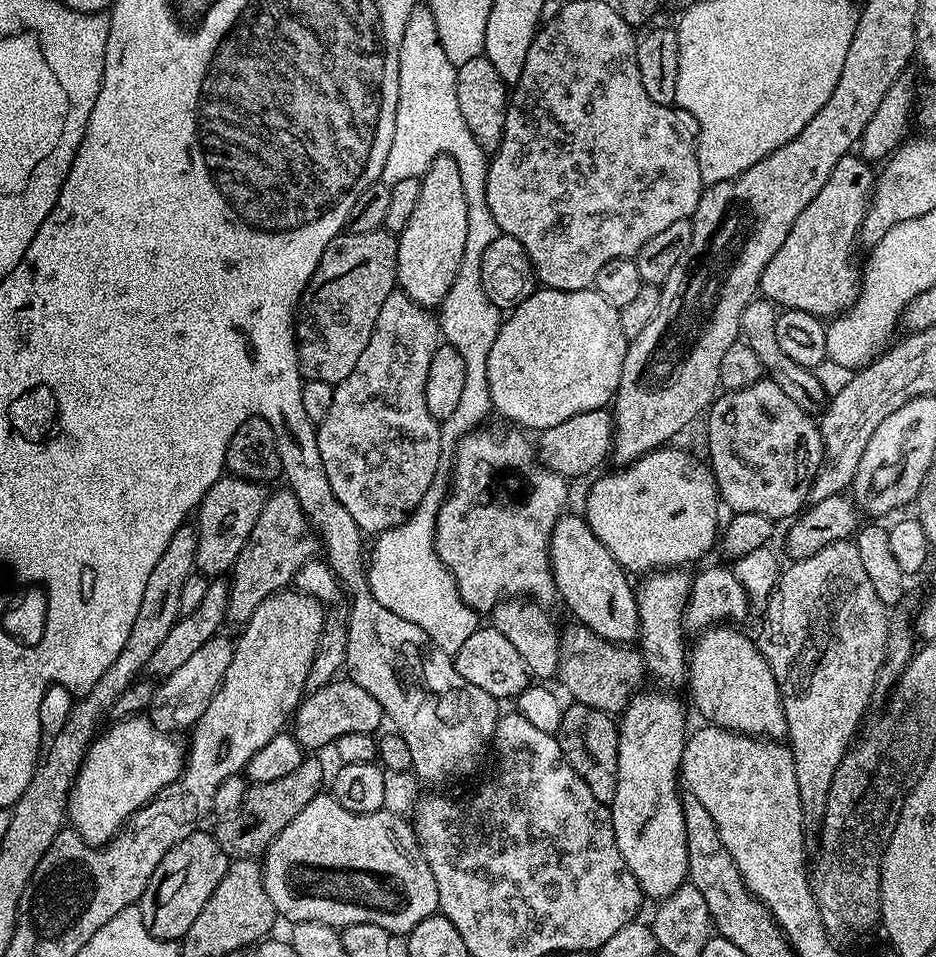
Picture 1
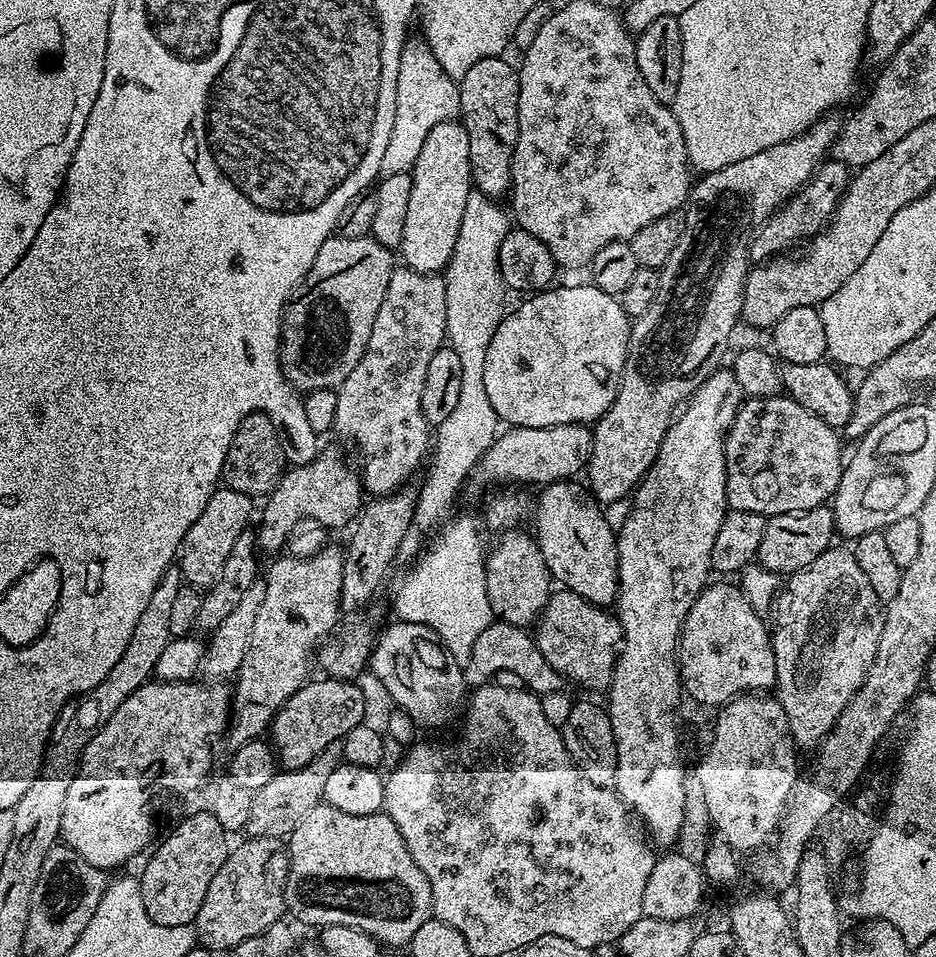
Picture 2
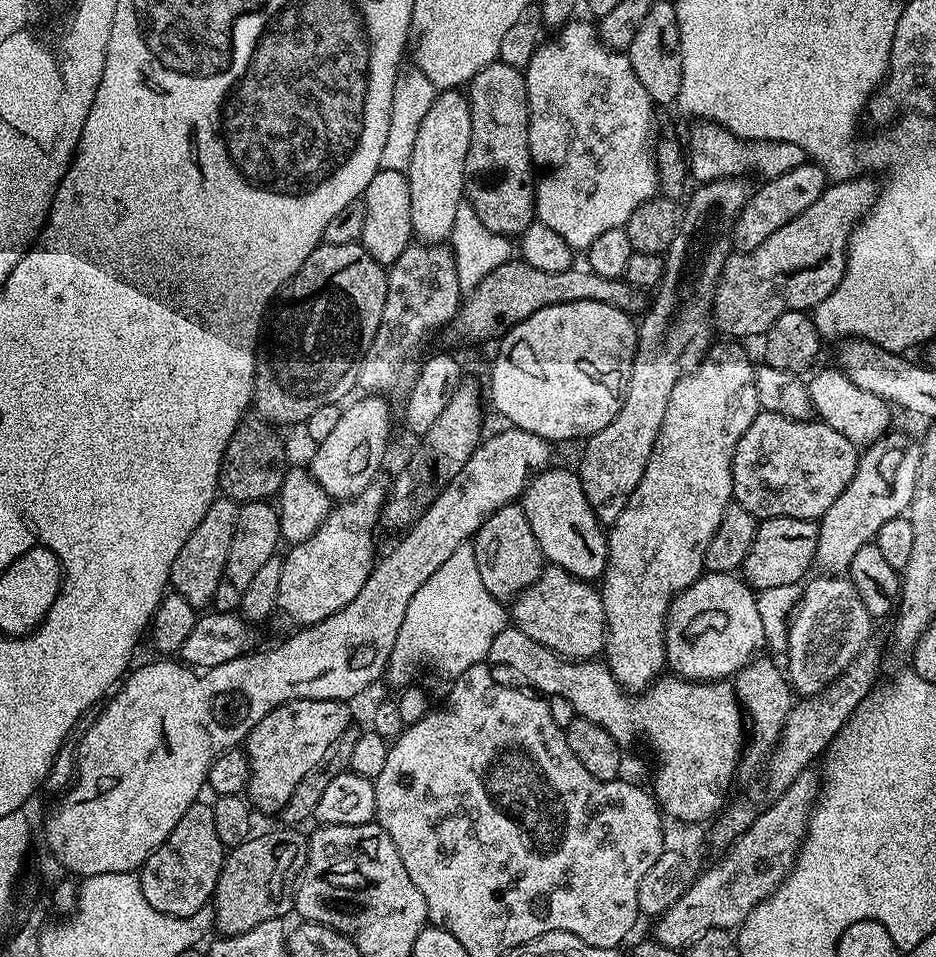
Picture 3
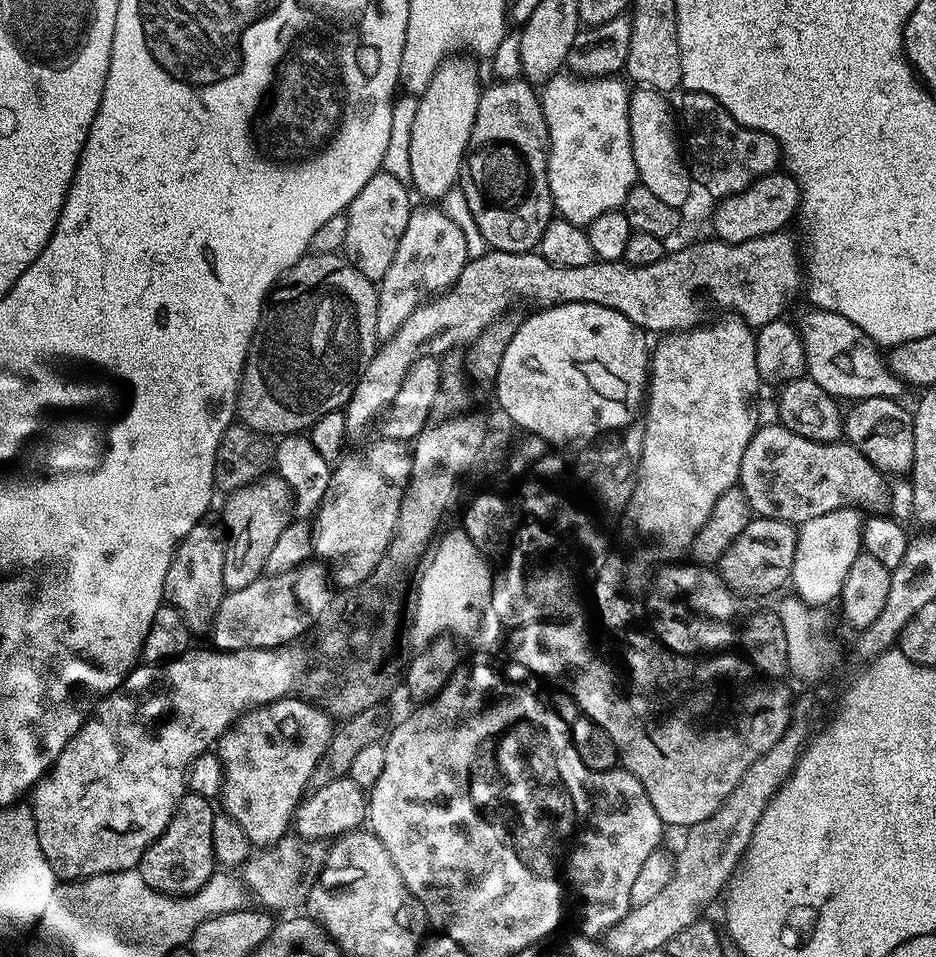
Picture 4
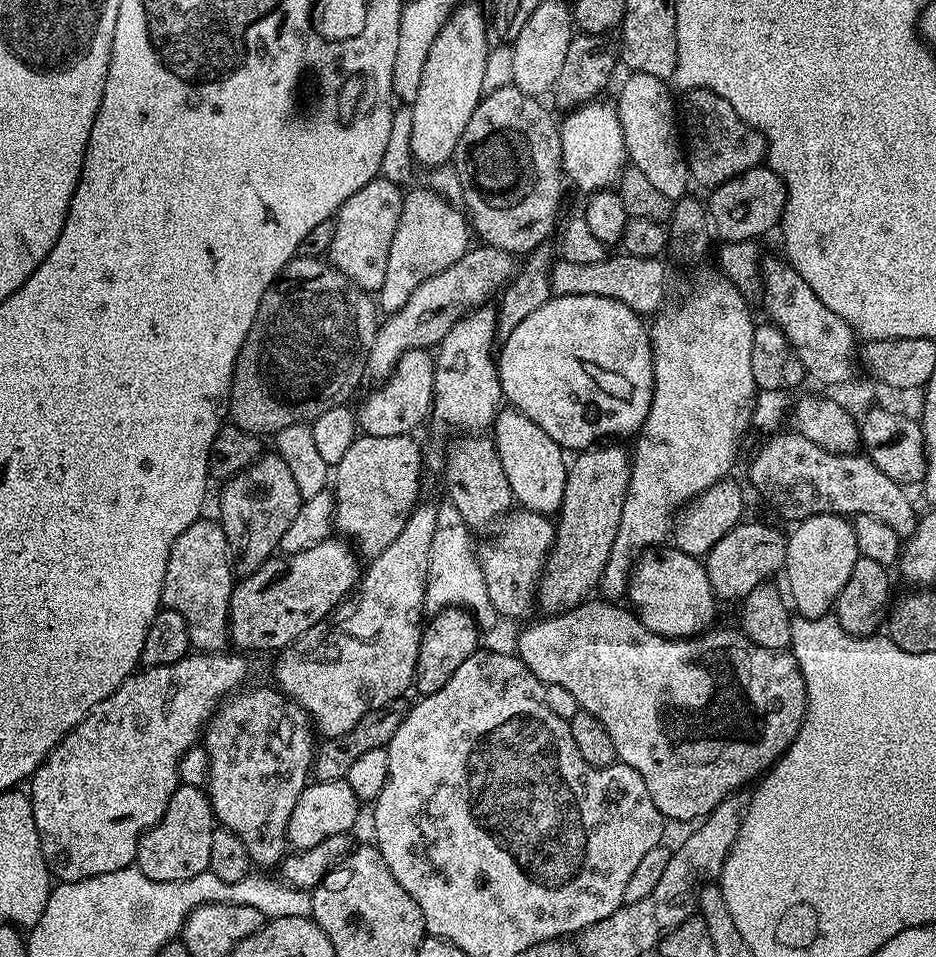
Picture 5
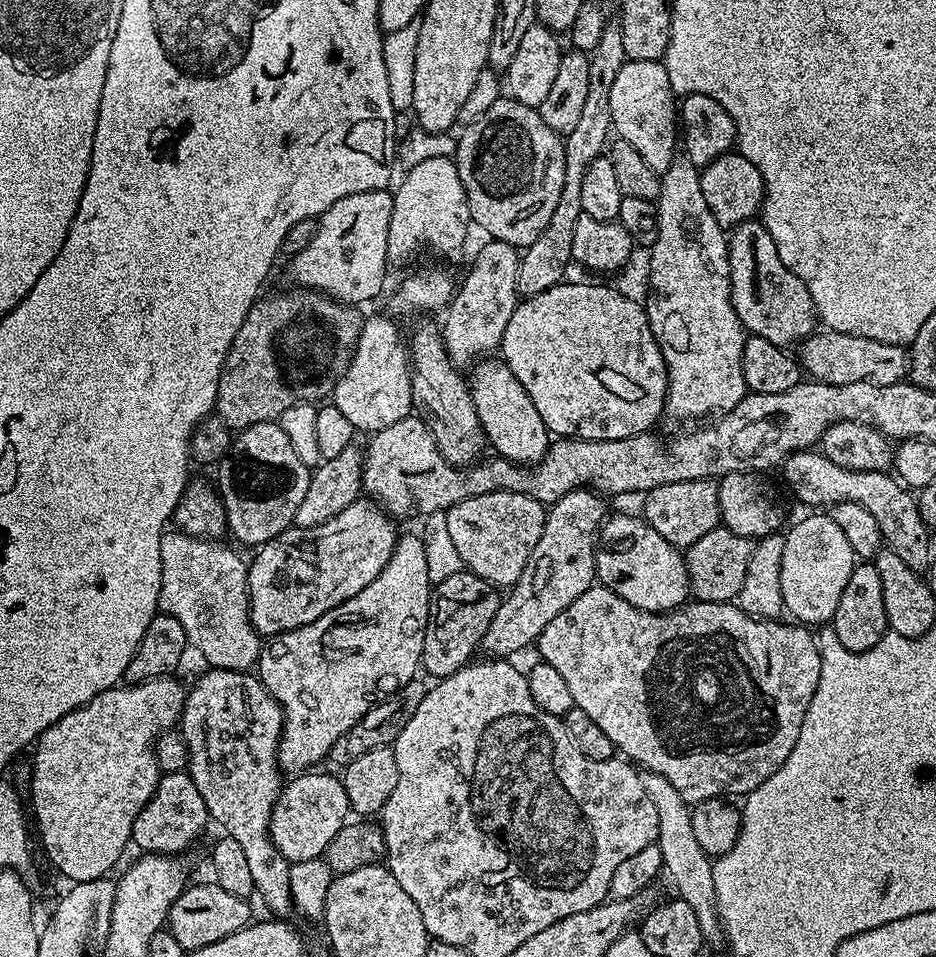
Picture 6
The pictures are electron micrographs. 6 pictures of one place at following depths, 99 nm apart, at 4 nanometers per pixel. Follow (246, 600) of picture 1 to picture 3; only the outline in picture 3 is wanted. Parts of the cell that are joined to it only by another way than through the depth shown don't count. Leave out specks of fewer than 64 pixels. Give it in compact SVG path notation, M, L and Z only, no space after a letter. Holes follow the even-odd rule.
M364 394L361 400L353 399L349 408L341 411L338 422L333 432L327 438L322 438L315 445L315 452L308 463L308 470L315 481L335 501L351 500L371 485L379 472L386 448L388 446L388 434L392 428L392 412L383 395Z

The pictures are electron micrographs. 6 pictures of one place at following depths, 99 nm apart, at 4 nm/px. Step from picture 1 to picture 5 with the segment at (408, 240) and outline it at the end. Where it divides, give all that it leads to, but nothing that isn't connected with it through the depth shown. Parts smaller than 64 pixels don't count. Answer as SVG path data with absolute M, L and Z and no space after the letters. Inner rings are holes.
M460 2L460 3L457 3L455 10L451 14L449 14L447 22L445 22L445 24L442 26L442 30L438 34L438 38L434 38L434 46L430 46L430 54L426 54L426 66L422 70L422 82L419 83L419 85L418 85L418 98L414 98L410 102L410 107L412 109L412 117L414 118L414 126L412 127L412 137L410 138L410 146L412 147L412 159L413 159L413 161L415 161L415 163L417 165L420 165L420 164L444 164L447 162L447 160L449 163L449 161L451 161L453 159L453 157L455 157L456 147L458 146L458 142L462 138L462 130L466 130L466 122L470 122L470 114L474 114L474 110L480 104L481 96L485 95L484 90L483 90L483 75L485 73L486 60L487 60L487 56L488 56L488 51L490 49L490 41L488 42L488 36L489 36L489 40L490 40L490 24L489 24L489 21L486 19L486 14L485 14L485 18L484 18L483 10L480 9L479 6L476 4L464 4L464 2Z

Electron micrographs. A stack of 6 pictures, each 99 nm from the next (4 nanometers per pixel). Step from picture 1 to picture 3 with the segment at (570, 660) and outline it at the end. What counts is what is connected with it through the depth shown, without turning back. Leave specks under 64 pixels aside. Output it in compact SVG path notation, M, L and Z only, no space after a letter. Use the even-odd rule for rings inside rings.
M555 566L545 567L539 580L516 595L510 604L510 620L526 638L534 638L534 642L566 660L590 660L599 657L606 648L608 623L604 620L599 591L589 581L577 580Z

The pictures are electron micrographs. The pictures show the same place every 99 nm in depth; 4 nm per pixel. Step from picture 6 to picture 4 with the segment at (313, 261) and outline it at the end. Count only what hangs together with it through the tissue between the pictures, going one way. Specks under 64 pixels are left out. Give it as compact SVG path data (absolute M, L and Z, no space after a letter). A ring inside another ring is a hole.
M378 171L351 202L346 213L349 229L346 232L344 248L351 263L359 272L366 274L374 282L379 282L390 270L390 262L394 262L394 254L398 250L398 242L402 242L402 234L406 230L406 222L410 222L410 214L414 211L413 193L405 181L394 178L386 171Z

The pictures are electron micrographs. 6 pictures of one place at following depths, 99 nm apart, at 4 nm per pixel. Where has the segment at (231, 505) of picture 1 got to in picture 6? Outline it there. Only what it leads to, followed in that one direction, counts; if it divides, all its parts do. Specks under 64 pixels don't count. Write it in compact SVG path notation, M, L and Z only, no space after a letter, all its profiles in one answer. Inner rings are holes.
M165 530L162 534L162 538L160 539L160 557L162 558L162 582L160 583L160 612L169 612L171 616L174 618L178 618L178 622L182 622L182 630L186 630L186 638L188 639L191 651L194 653L197 652L198 655L201 656L202 659L205 660L205 665L208 666L215 666L218 668L231 668L233 670L248 670L259 661L260 659L260 649L262 647L262 637L260 633L256 632L252 626L252 620L248 617L248 564L246 563L246 560L243 560L242 557L239 556L238 553L235 552L237 549L235 547L227 548L226 545L220 544L224 543L221 542L219 539L216 538L205 538L203 536L191 536L190 534L186 534L185 532L181 532L179 530Z

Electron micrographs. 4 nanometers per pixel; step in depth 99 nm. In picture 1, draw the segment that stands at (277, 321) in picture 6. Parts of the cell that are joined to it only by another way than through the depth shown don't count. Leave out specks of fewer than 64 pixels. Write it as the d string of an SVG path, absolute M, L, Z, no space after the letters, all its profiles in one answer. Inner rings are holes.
M387 230L364 234L345 231L334 237L330 246L326 246L304 295L300 298L296 322L300 371L307 379L321 380L335 386L348 377L354 366L358 366L358 358L362 358L362 350L366 350L366 342L370 342L370 334L374 334L374 322L378 322L378 310L382 310L382 302L386 302L386 298L397 287L396 242L397 237Z

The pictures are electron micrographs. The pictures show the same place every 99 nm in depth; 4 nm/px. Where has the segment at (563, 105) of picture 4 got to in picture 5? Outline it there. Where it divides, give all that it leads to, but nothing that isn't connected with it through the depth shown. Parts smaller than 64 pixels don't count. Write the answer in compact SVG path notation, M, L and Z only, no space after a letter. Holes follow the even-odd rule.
M597 98L569 111L565 120L559 121L560 145L562 146L563 175L583 194L595 194L608 190L619 181L626 167L628 151L622 138L622 126L618 122L615 103L603 104Z

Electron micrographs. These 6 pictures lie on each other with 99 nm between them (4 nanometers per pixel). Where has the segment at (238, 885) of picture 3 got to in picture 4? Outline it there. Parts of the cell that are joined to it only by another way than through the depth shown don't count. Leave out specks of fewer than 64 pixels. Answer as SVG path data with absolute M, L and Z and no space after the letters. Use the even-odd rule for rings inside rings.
M285 834L282 839L273 844L263 845L259 850L253 851L248 857L248 861L242 866L242 884L245 889L257 900L255 903L261 909L271 910L273 913L280 914L283 908L292 908L288 910L296 910L296 908L307 901L310 890L314 886L314 882L320 876L320 872L324 867L324 854L326 851L325 841L308 840L305 836L295 834Z

